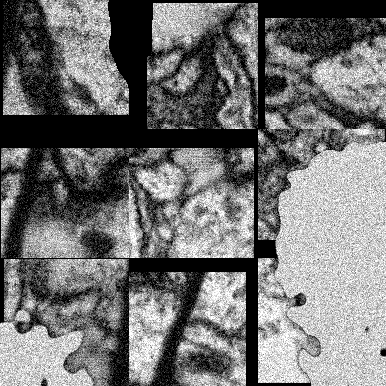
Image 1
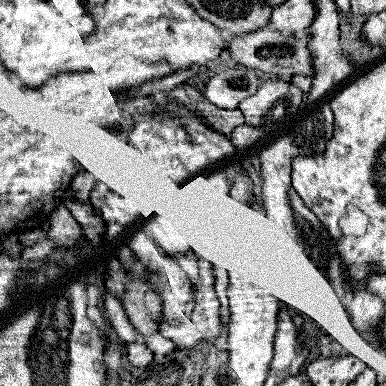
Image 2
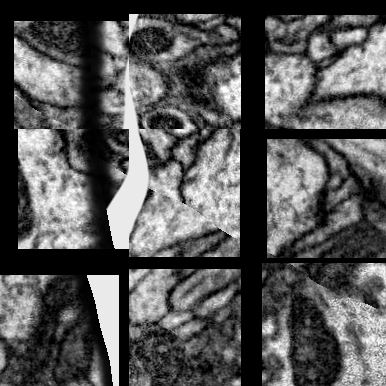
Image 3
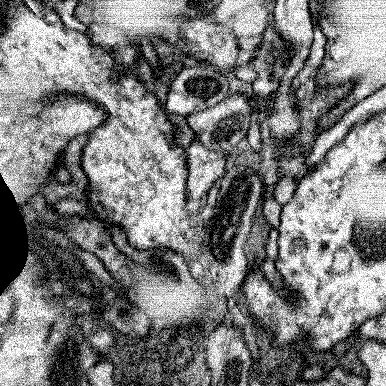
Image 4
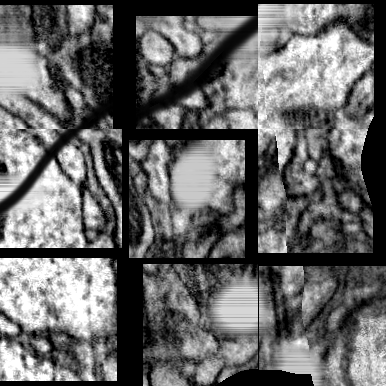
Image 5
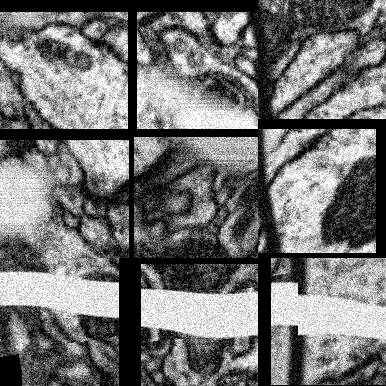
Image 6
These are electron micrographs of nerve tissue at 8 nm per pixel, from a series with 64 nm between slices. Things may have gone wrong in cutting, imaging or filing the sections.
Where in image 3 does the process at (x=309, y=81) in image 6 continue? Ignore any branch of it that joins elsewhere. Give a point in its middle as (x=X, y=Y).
(x=41, y=79)

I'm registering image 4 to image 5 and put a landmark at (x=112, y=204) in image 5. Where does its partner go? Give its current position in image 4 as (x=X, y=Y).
(x=245, y=231)

